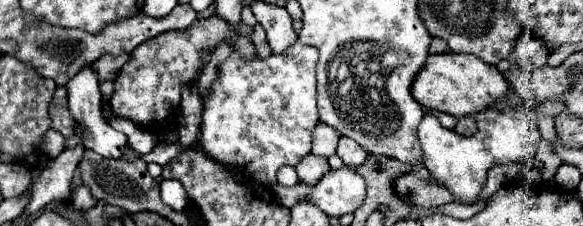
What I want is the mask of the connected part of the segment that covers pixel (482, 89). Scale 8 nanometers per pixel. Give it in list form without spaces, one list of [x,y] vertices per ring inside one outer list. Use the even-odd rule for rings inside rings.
[[[431,54],[423,72],[415,78],[411,92],[415,94],[417,102],[427,110],[437,110],[451,114],[455,118],[471,116],[493,108],[499,100],[509,94],[511,86],[505,76],[495,68],[479,60],[477,56],[463,56],[463,54]]]

